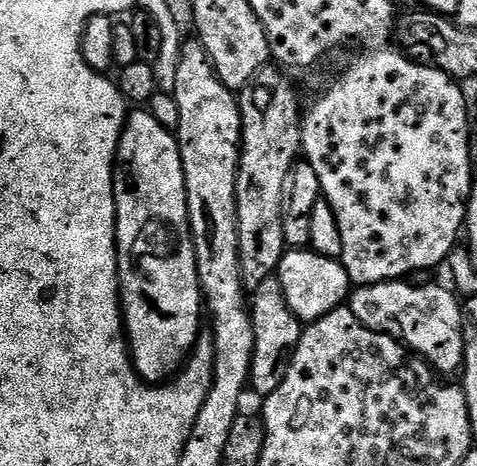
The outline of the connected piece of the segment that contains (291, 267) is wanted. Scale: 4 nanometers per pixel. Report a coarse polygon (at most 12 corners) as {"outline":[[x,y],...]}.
{"outline":[[289,248],[276,278],[293,315],[318,322],[346,305],[336,257]]}

